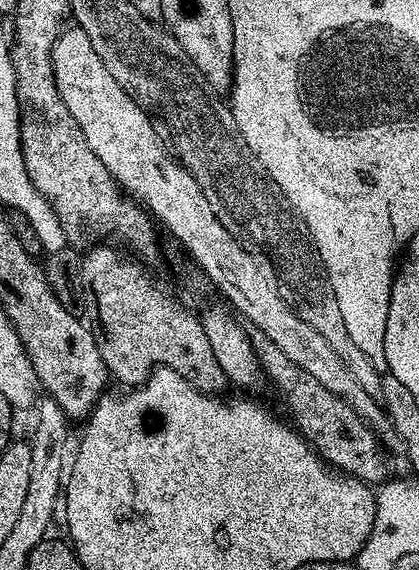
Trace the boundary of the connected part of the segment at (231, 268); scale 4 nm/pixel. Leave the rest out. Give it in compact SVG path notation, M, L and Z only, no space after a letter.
M78 25L60 31L53 45L51 64L61 101L81 129L93 153L97 153L101 165L109 169L124 192L146 207L161 224L162 230L164 227L191 254L190 262L207 276L210 286L216 287L224 295L222 298L252 328L255 326L267 338L268 344L289 357L293 365L301 365L305 373L317 377L317 381L321 381L329 393L337 393L337 397L347 402L375 430L384 444L394 444L397 436L387 412L383 410L382 402L376 396L365 393L365 389L357 385L353 373L341 365L341 357L333 353L329 341L325 341L325 337L321 337L313 325L305 325L305 321L297 317L285 297L281 297L277 281L272 278L272 270L264 268L251 255L244 254L227 236L225 225L217 221L217 213L213 213L205 193L201 193L201 185L197 185L195 178L168 150L164 136L162 139L155 132L150 119L152 116L144 108L138 107L133 97L121 89L121 85L117 85L109 69L105 69L105 61L97 57L89 37Z

